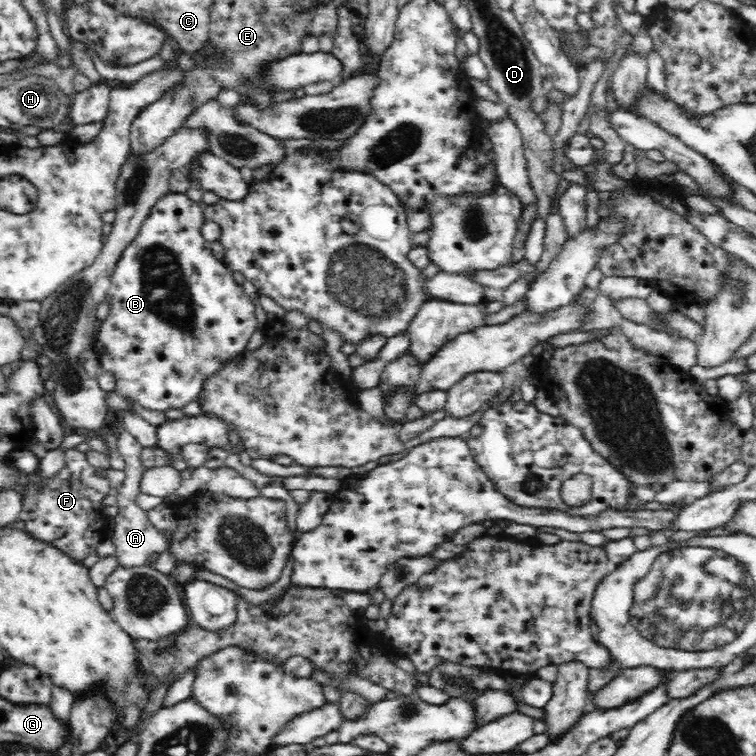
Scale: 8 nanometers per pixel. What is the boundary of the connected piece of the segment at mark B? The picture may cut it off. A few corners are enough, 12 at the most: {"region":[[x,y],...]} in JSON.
{"region":[[166,194],[121,252],[94,352],[166,412],[241,354],[255,306]]}

